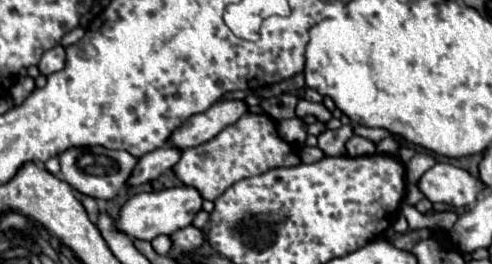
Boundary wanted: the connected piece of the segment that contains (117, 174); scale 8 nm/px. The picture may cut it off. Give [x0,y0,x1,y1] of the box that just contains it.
[59,147,137,199]

